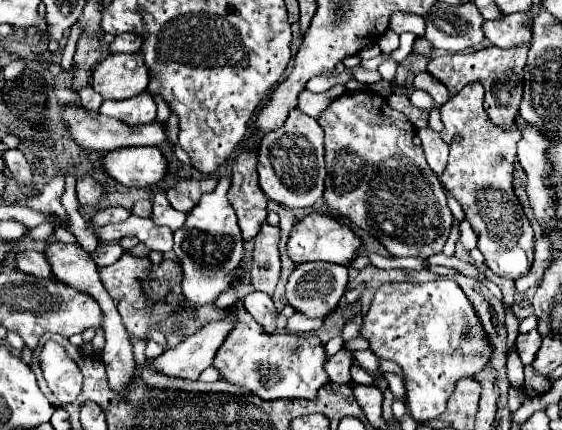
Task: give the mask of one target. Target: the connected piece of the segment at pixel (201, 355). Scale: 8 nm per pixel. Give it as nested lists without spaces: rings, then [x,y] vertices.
[[[223,319],[223,321],[215,321],[215,323],[209,323],[205,325],[199,333],[187,337],[183,343],[179,343],[177,347],[173,349],[167,349],[163,351],[159,357],[155,359],[147,359],[144,351],[146,348],[146,342],[139,339],[131,339],[133,341],[133,347],[135,347],[135,361],[138,365],[143,365],[159,375],[167,375],[167,377],[175,377],[175,379],[187,379],[187,381],[195,381],[199,377],[199,373],[203,369],[207,369],[211,363],[213,363],[213,357],[215,357],[215,351],[221,347],[221,343],[225,341],[229,329],[233,327],[233,319]]]

